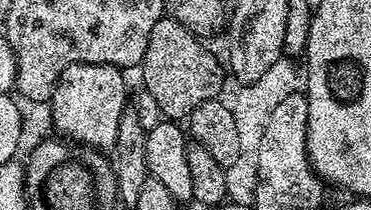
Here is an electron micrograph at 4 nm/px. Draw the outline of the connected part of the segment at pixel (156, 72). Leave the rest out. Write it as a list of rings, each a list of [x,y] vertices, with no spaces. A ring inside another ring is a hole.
[[[168,18],[155,22],[155,26],[151,30],[151,38],[147,38],[147,54],[143,54],[139,73],[141,72],[141,80],[145,83],[142,84],[144,91],[149,92],[151,98],[155,98],[162,117],[174,122],[184,121],[191,114],[191,110],[195,110],[195,106],[203,106],[203,102],[216,100],[222,95],[221,87],[225,84],[225,76],[227,77],[226,69],[223,67],[222,61],[221,64],[217,61],[216,54],[201,44],[204,43],[183,26],[179,26],[179,22]]]

